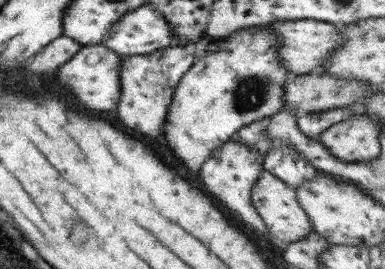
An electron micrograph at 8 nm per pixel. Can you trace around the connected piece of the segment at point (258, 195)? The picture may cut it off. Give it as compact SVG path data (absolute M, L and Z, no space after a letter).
M263 171L251 187L251 195L254 210L268 227L270 235L280 239L285 244L301 240L313 231L307 215L296 201L295 191L289 188L282 180L274 177L271 173Z

